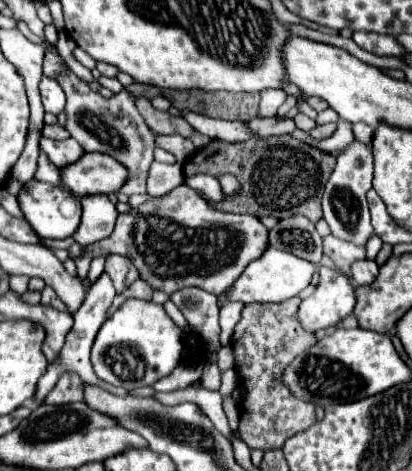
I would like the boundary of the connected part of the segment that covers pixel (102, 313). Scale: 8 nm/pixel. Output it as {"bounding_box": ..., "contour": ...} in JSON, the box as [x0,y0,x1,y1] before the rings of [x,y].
{"bounding_box":[34,274,127,404],"contour":[[[102,274],[102,276],[100,276],[100,278],[90,286],[90,290],[88,290],[88,294],[86,294],[86,300],[84,300],[82,308],[74,314],[74,326],[72,326],[72,330],[68,332],[66,342],[64,342],[62,350],[58,352],[58,358],[56,358],[52,364],[48,364],[46,374],[38,380],[38,388],[36,388],[36,394],[34,394],[36,404],[44,402],[46,394],[56,386],[58,378],[60,378],[62,374],[66,374],[66,372],[74,372],[74,374],[82,376],[82,380],[88,380],[88,382],[98,382],[98,385],[102,387],[104,386],[108,391],[118,396],[127,395],[127,391],[124,390],[124,388],[115,387],[106,382],[96,380],[98,376],[94,376],[94,370],[92,370],[92,364],[90,364],[90,348],[92,348],[92,342],[94,342],[94,338],[96,338],[100,326],[106,322],[106,312],[108,312],[112,300],[114,300],[114,296],[116,296],[116,292],[114,292],[112,280],[110,280],[108,276],[104,276],[104,274]]]}

